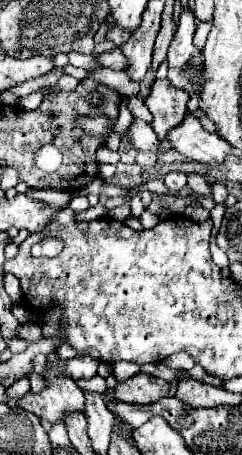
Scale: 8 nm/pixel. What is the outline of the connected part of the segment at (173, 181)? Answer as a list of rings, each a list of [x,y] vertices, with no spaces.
[[[170,171],[170,173],[164,175],[164,183],[166,183],[168,189],[178,191],[186,185],[186,173],[184,171]]]

